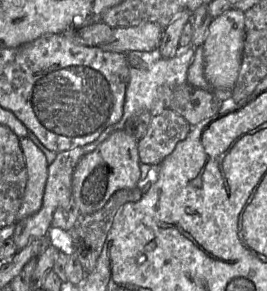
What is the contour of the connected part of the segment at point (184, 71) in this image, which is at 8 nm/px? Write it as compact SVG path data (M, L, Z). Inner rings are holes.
M203 45L196 48L184 48L173 58L163 58L156 50L151 52L133 51L127 53L126 56L130 80L126 90L123 116L117 123L107 127L96 140L84 145L82 148L85 154L96 149L115 131L123 130L125 123L131 116L145 111L155 113L168 108L168 103L174 88L185 82L197 88L212 92L224 106L230 102L232 91L215 89L205 79Z

